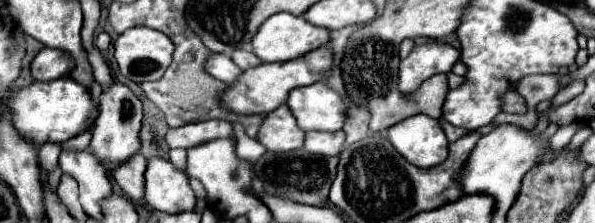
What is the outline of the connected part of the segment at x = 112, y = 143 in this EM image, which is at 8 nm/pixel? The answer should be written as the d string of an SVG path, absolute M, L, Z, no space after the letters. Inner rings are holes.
M112 81L106 89L102 89L100 115L94 123L92 143L90 143L88 149L104 163L106 169L112 169L114 165L120 165L126 157L140 151L140 139L138 139L140 121L142 121L142 103L140 103L140 99L124 83Z

